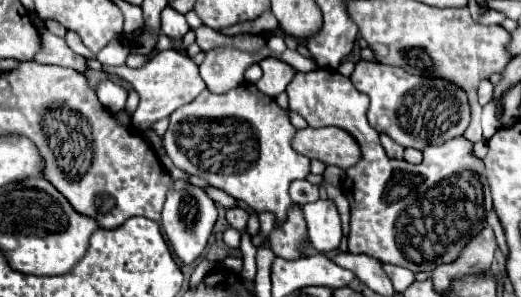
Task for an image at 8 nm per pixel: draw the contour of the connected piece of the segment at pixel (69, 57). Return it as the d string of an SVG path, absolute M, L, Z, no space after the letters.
M45 31L41 33L41 39L43 39L43 49L41 53L35 55L35 61L41 61L41 63L51 63L51 65L61 65L61 67L71 67L75 71L83 71L87 65L85 65L85 59L77 53L73 53L65 39Z

